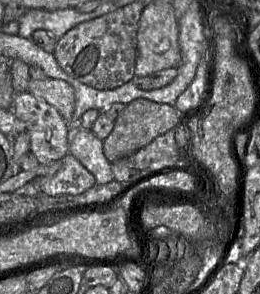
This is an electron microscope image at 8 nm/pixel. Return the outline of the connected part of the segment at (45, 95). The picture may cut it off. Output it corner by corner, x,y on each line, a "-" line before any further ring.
48,78
47,80
30,79
28,85
28,92
33,94
37,98
42,98
47,103
56,108
56,110
61,114
62,118
69,125
76,125
75,123
72,123
72,117
75,109
75,92
73,87
66,81
51,78

